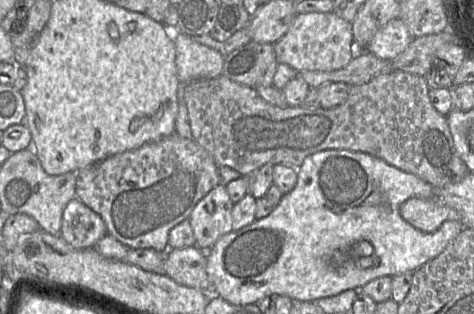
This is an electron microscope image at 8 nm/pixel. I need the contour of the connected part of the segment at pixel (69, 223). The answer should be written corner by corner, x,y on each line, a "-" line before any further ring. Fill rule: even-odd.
74,197
63,210
59,235
73,248
86,249
107,235
107,228
96,212

